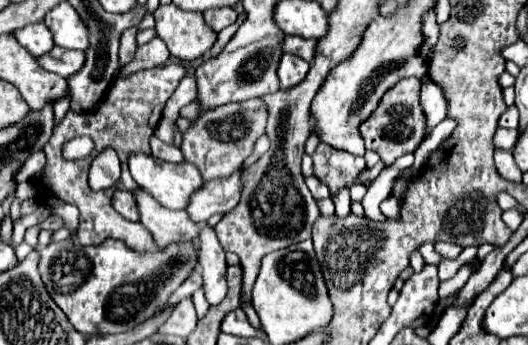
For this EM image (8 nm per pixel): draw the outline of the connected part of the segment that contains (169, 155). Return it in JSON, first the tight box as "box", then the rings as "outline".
{"box":[151,136,183,162],"outline":[[[157,136],[151,138],[151,150],[157,158],[161,160],[167,160],[167,162],[183,162],[183,154],[177,146],[171,146],[171,144],[165,144],[161,142]]]}

